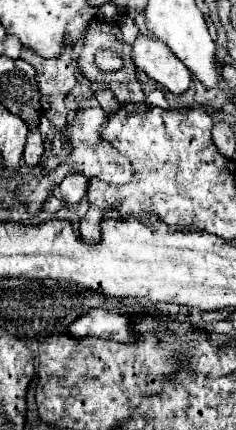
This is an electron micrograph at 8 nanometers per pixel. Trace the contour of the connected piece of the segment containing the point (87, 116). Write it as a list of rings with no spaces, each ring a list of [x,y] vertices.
[[[85,108],[85,110],[77,110],[75,112],[75,118],[73,118],[73,124],[71,124],[71,154],[69,158],[59,164],[51,174],[47,174],[43,180],[39,180],[39,184],[35,186],[33,194],[29,196],[29,202],[27,202],[27,208],[29,208],[29,214],[31,216],[37,216],[37,212],[47,204],[49,196],[53,194],[53,190],[63,182],[65,176],[69,174],[83,174],[87,180],[91,178],[99,178],[103,182],[109,182],[109,184],[125,184],[131,180],[133,176],[133,166],[129,164],[129,160],[125,160],[125,156],[121,156],[115,148],[109,148],[107,144],[101,144],[97,132],[101,128],[101,124],[105,124],[105,110],[103,108]]]

